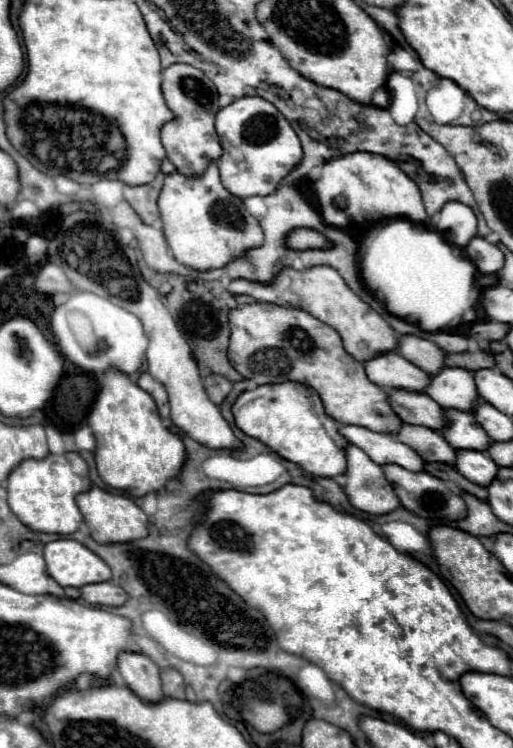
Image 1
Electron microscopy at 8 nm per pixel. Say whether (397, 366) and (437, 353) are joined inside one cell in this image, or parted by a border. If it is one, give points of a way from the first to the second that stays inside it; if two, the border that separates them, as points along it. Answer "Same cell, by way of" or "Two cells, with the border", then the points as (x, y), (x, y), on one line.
Two cells, with the border (397, 351), (398, 354), (401, 354), (406, 360), (421, 368), (426, 374), (430, 374), (431, 377)

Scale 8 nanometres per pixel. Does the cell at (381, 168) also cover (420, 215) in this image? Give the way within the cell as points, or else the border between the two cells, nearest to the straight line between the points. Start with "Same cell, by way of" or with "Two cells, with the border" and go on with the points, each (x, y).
Same cell, by way of (381, 183), (391, 198)

